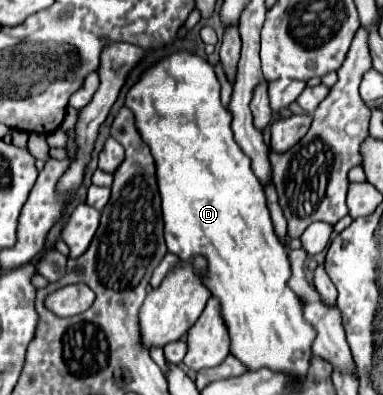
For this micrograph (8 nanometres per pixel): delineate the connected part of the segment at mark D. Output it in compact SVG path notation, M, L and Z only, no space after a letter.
M186 50L174 52L140 74L138 82L126 92L124 106L132 110L136 130L154 156L168 252L188 262L192 262L196 256L206 258L208 272L202 272L202 284L222 304L222 316L232 340L230 352L250 370L266 366L292 378L302 378L310 366L310 346L316 334L314 328L310 328L302 318L300 298L286 284L290 278L288 254L274 234L266 196L250 168L250 160L236 144L230 130L232 116L220 104L220 82L216 68L208 60Z

